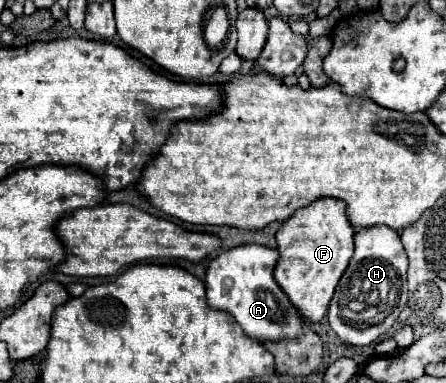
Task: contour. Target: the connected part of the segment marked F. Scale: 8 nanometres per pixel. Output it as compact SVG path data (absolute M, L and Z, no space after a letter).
M332 197L318 199L308 207L302 207L278 229L276 241L280 257L276 263L274 277L304 319L320 323L326 315L332 293L354 253L352 235L354 229L346 217L346 203Z

